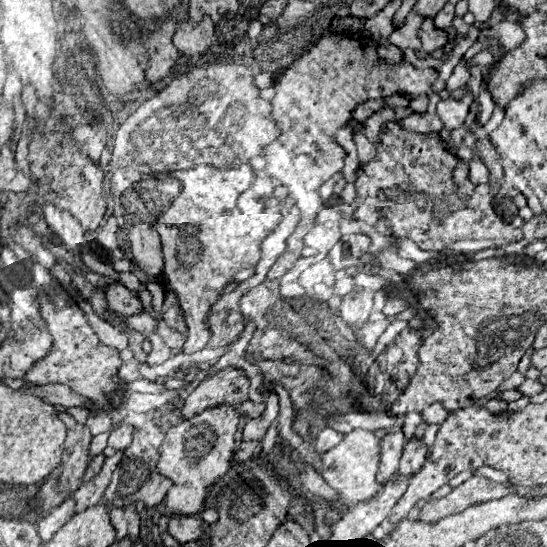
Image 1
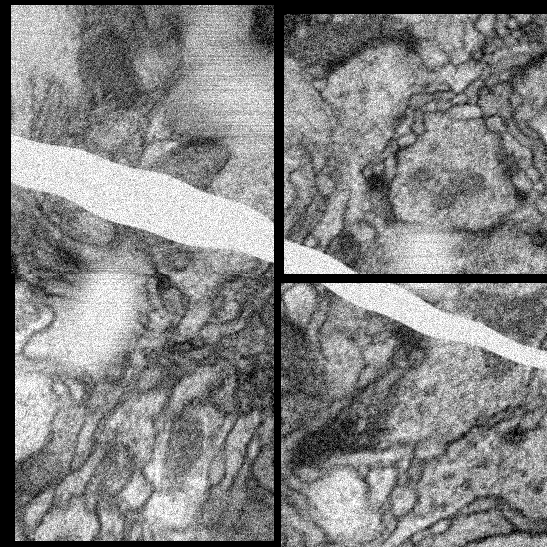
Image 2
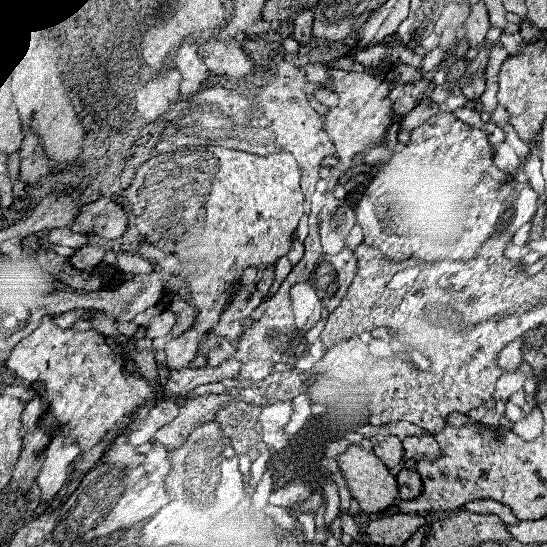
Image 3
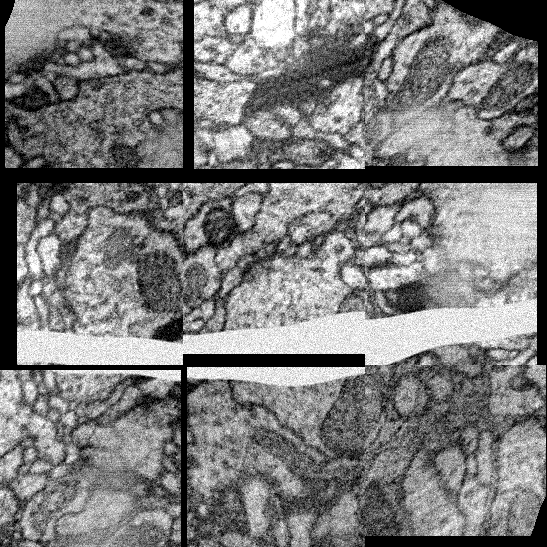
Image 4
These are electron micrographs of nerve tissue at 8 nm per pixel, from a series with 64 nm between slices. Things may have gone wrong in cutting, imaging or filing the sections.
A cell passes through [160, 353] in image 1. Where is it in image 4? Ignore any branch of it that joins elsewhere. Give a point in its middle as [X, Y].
[377, 254]

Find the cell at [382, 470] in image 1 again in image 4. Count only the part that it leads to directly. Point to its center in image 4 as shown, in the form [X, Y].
[248, 57]

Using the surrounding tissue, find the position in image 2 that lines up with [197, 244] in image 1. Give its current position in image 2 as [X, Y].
[192, 251]

